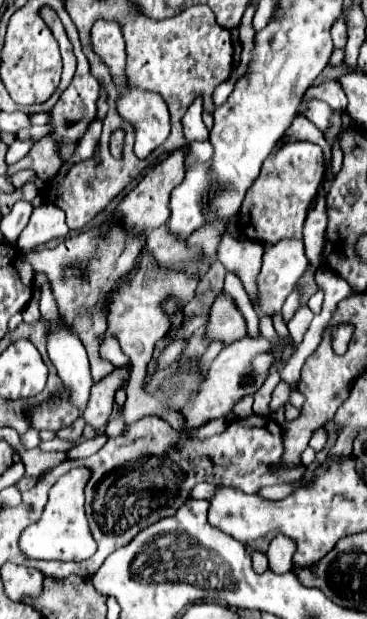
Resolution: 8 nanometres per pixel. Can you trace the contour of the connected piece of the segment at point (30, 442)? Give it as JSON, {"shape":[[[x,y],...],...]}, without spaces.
{"shape":[[[30,428],[20,438],[21,443],[26,449],[32,449],[38,447],[40,444],[39,431],[33,428]]]}

